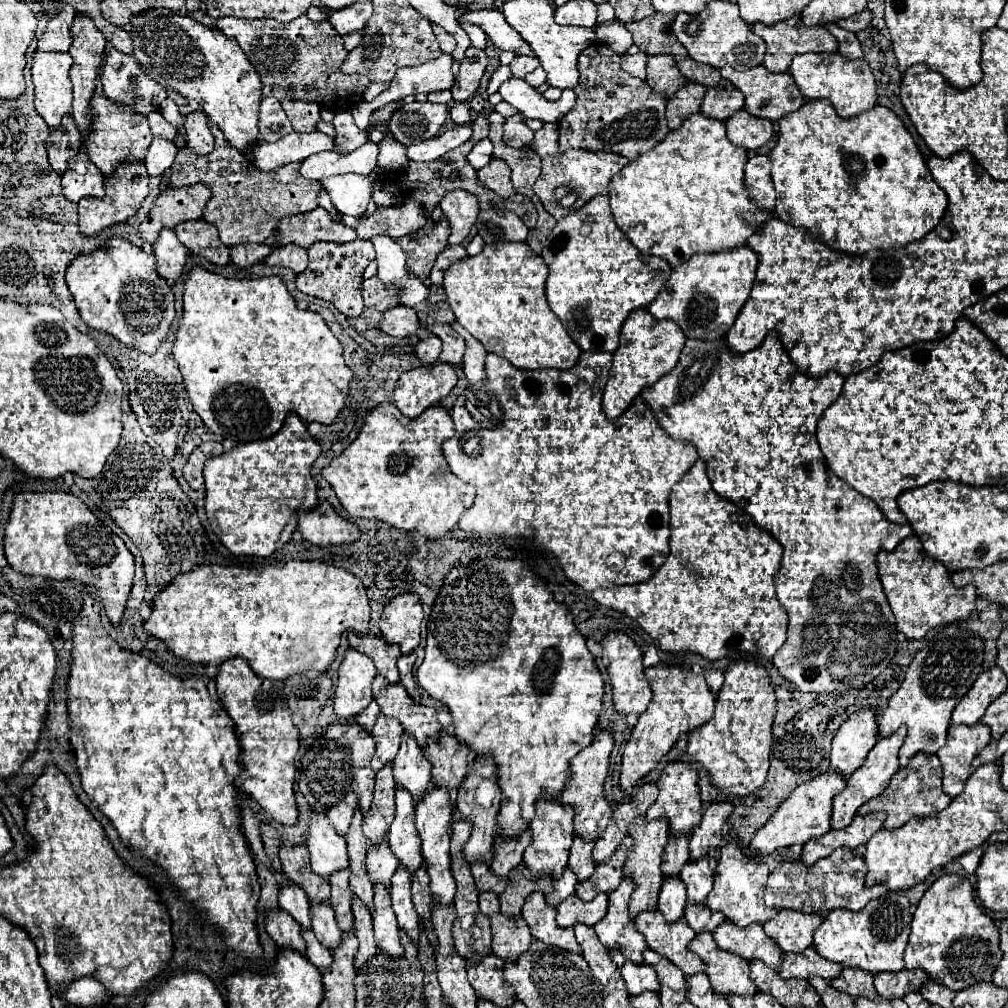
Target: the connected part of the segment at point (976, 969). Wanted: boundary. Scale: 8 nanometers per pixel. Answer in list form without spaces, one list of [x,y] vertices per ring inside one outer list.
[[[942,875],[920,899],[912,917],[912,931],[904,953],[906,969],[922,967],[930,979],[960,991],[978,981],[990,981],[1002,959],[1000,935],[992,919],[978,907],[966,877]]]

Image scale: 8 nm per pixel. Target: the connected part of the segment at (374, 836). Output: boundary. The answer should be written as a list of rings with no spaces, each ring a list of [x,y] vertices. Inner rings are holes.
[[[386,763],[386,767],[376,773],[376,789],[370,815],[362,821],[362,831],[370,843],[378,843],[388,835],[390,823],[394,819],[394,785],[392,763]]]

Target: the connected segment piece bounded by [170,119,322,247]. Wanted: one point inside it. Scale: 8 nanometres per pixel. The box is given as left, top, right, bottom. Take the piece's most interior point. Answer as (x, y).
(246, 205)

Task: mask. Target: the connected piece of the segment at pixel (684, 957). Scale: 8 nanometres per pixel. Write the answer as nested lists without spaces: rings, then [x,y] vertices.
[[[658,909],[640,911],[634,919],[636,929],[646,937],[646,943],[656,953],[670,959],[676,967],[680,967],[686,975],[696,971],[706,971],[706,965],[698,955],[688,949],[688,943],[696,937],[696,933],[688,927],[686,919],[678,919],[678,923],[666,923],[664,915]]]

